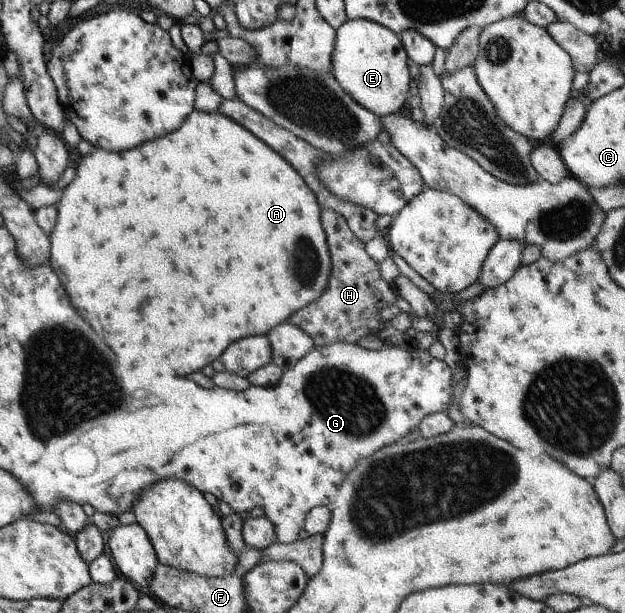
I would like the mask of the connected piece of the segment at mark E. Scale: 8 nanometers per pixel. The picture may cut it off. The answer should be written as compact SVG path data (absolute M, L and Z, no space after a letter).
M346 20L335 29L331 74L354 102L377 116L397 112L408 100L409 61L400 37L370 20Z

